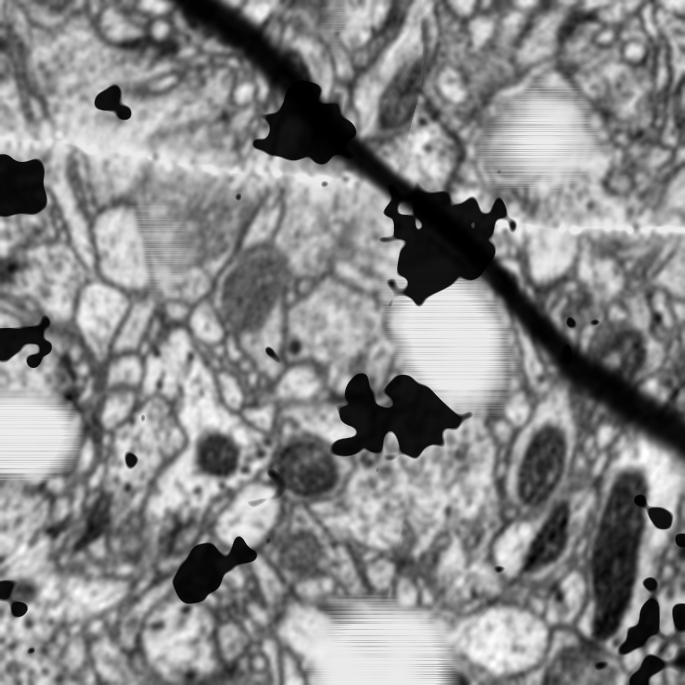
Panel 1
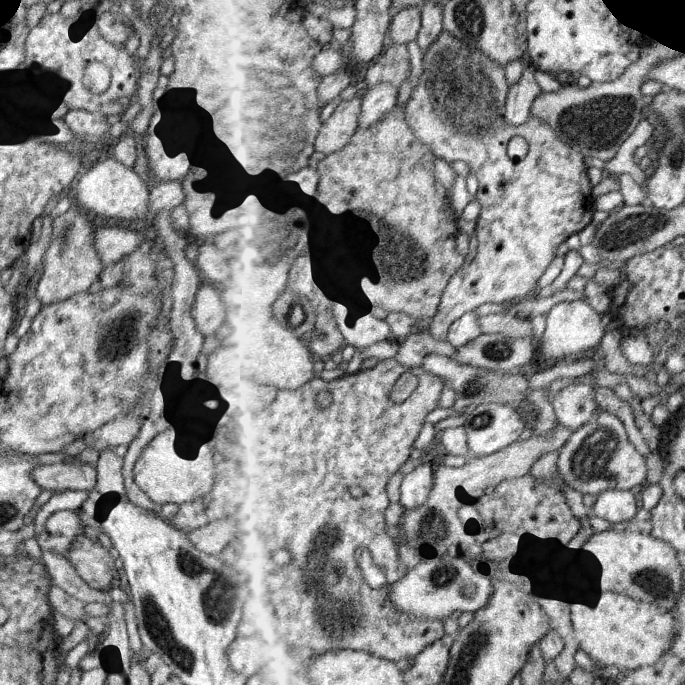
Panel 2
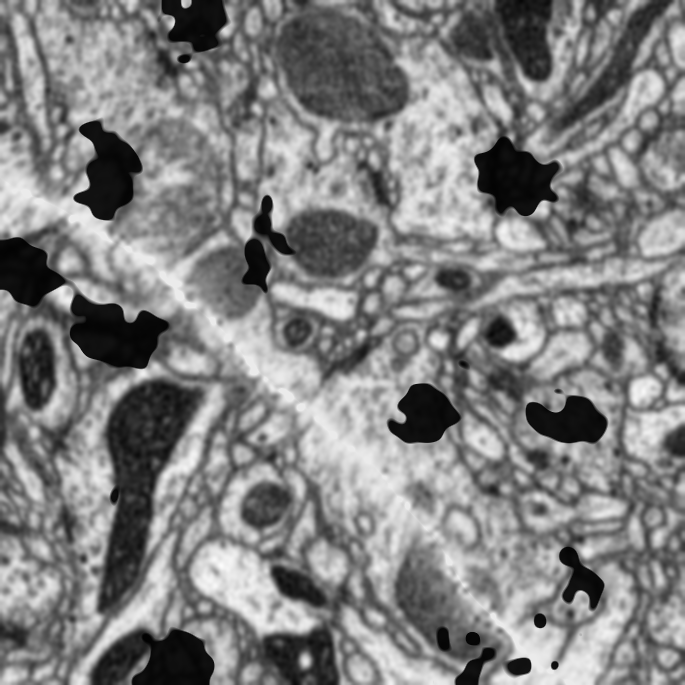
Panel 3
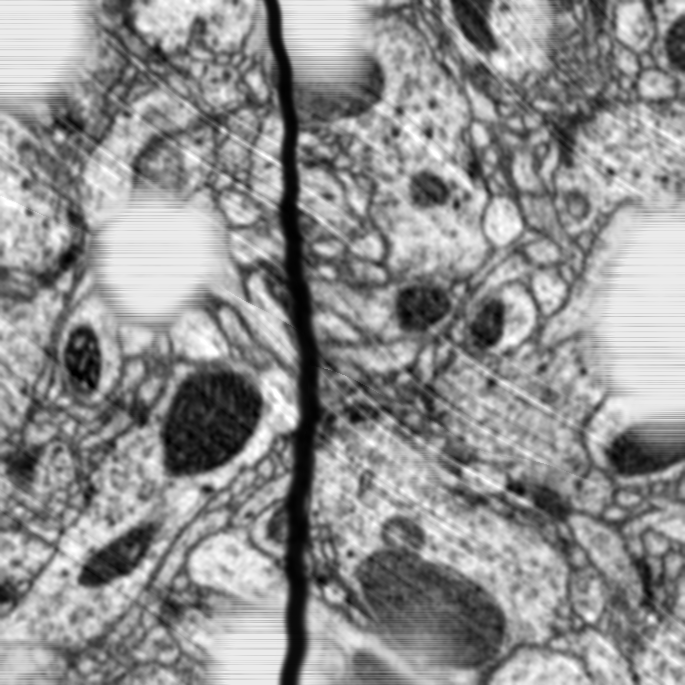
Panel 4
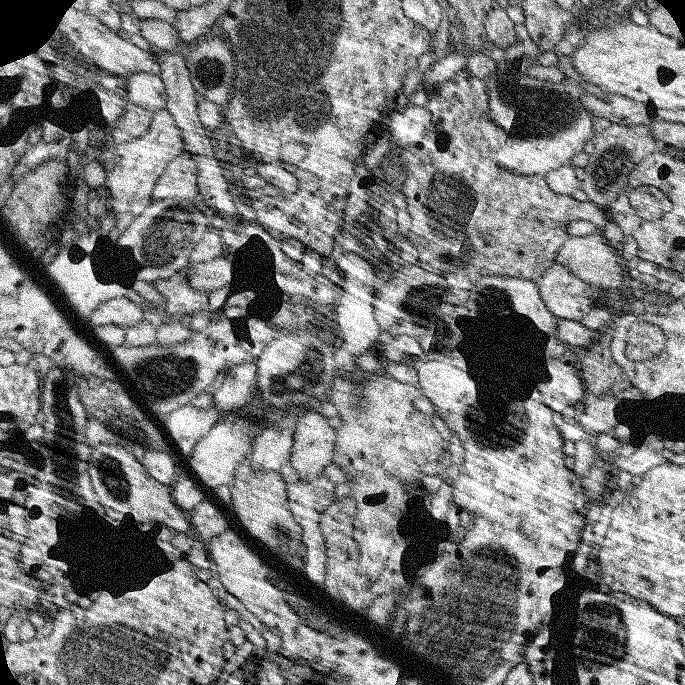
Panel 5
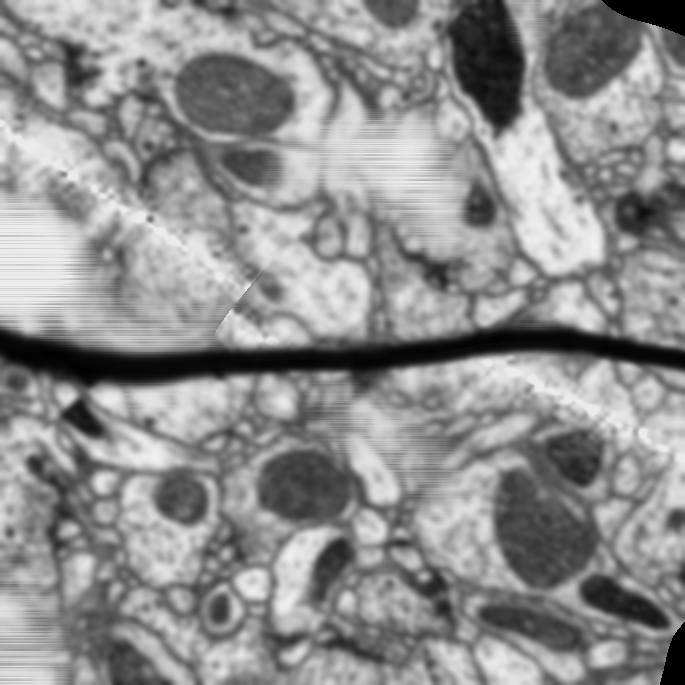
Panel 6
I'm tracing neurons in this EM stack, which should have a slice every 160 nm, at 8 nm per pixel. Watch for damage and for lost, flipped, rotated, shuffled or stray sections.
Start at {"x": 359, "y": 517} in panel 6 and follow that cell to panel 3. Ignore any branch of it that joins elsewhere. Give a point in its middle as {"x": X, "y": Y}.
{"x": 479, "y": 436}

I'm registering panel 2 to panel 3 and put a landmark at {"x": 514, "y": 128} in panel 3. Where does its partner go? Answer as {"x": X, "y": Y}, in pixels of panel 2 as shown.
{"x": 611, "y": 208}

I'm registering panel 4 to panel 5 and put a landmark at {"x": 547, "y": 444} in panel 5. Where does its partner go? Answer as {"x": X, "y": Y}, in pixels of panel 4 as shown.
{"x": 450, "y": 151}

